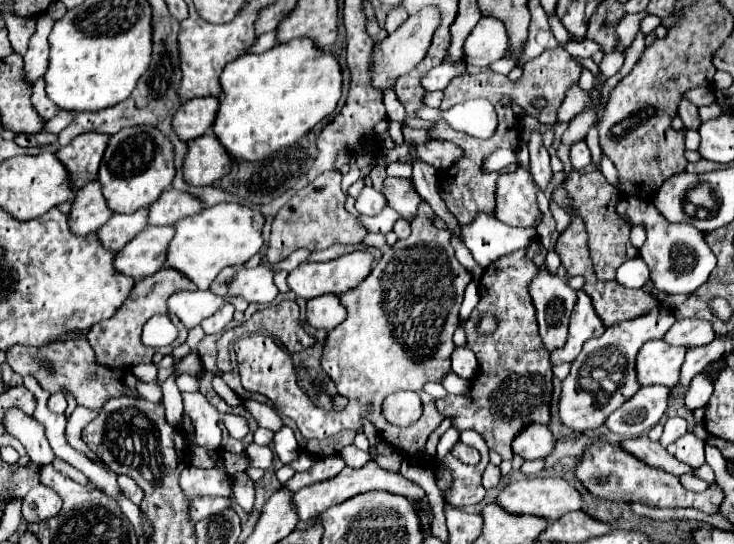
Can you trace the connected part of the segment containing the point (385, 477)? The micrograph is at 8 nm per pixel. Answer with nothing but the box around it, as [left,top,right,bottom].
[293,461,423,523]

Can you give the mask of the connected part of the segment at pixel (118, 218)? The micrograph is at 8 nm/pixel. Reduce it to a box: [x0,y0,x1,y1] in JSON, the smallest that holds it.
[95,209,147,251]

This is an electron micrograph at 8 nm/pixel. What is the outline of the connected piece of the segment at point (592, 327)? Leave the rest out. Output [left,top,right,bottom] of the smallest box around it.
[551,291,605,365]

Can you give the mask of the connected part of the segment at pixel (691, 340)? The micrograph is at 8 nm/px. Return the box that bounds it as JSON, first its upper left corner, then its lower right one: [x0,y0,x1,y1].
[663,319,715,349]

